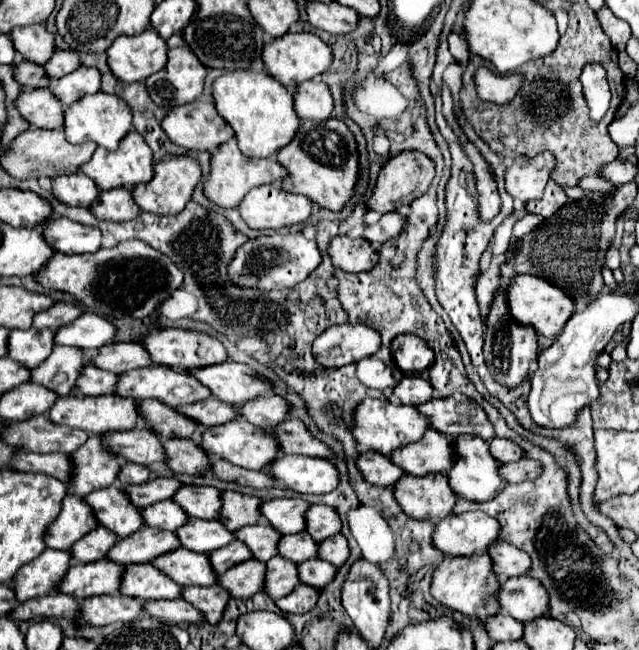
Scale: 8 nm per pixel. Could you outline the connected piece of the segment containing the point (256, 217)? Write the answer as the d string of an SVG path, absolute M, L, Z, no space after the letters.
M276 184L252 188L238 206L250 228L276 230L308 220L312 200L302 194L292 194Z

